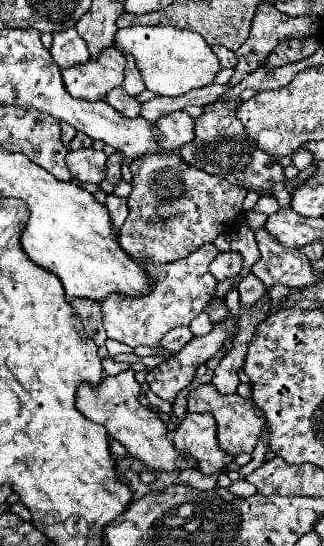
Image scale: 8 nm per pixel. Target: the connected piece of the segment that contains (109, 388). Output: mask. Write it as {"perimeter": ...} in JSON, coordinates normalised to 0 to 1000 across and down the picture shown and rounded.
{"perimeter":[[[414,678],[370,681],[364,689],[333,689],[309,700],[309,707],[290,714],[272,703],[241,711],[235,722],[235,744],[241,751],[284,773],[315,777],[333,795],[364,806],[401,835],[426,839],[457,861],[506,861],[506,864],[562,864],[605,857],[605,846],[580,839],[580,832],[543,824],[537,810],[519,802],[512,777],[475,758],[463,747],[438,744],[426,736],[432,729],[432,703],[414,692]]]}

